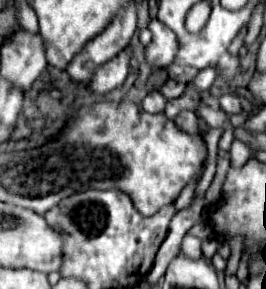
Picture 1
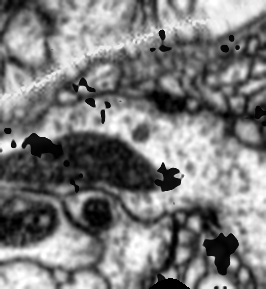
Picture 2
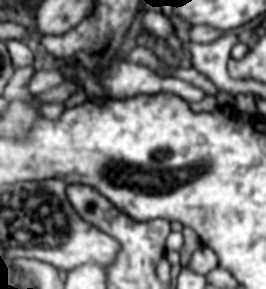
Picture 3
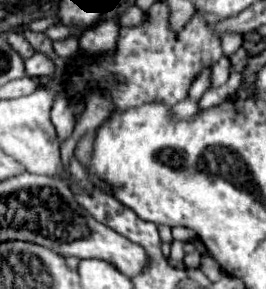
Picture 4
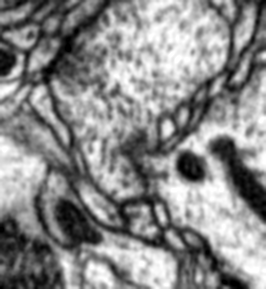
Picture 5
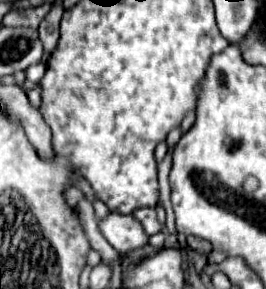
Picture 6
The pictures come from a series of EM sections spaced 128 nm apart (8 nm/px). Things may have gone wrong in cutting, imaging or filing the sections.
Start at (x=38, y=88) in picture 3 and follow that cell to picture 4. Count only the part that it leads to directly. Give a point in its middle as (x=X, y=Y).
(x=24, y=87)

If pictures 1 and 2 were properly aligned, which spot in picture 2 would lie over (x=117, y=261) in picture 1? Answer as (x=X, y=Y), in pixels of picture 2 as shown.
(x=124, y=264)

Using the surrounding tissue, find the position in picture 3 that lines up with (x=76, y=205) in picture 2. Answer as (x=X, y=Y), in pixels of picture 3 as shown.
(x=69, y=207)

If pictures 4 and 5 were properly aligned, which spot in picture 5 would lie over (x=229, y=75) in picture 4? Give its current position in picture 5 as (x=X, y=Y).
(x=232, y=71)

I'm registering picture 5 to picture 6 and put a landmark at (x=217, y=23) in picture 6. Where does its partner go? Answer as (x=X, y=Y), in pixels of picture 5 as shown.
(x=221, y=12)

